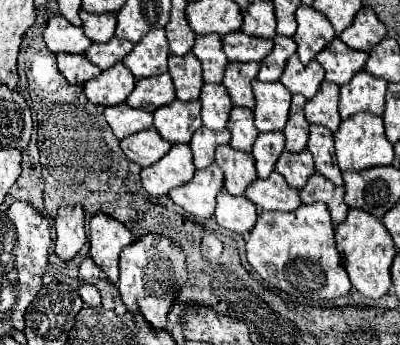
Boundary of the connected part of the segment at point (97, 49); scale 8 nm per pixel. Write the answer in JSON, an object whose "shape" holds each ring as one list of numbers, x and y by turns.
{"shape":[[114,37,112,41,102,43,102,45,92,43,92,45,86,49,84,55,86,55,94,65,98,65,98,67,104,71,104,69,108,69,108,67,120,63,120,61,132,51,132,47,134,47,134,45,132,45,130,41,124,41,124,39,120,39,120,37]]}

